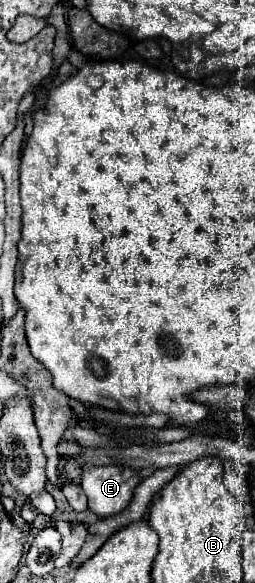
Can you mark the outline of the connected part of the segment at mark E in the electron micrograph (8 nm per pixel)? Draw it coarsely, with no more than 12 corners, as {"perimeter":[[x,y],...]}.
{"perimeter":[[85,466],[89,510],[109,518],[127,508],[139,472]]}

